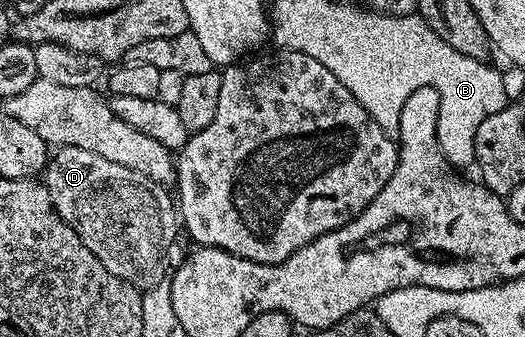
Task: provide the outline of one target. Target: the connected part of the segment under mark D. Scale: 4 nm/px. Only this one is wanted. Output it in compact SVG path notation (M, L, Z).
M61 146L52 153L49 163L45 166L43 183L51 194L51 202L59 214L59 218L63 218L63 222L67 222L77 231L83 246L87 246L87 250L91 250L91 254L95 254L95 258L99 258L99 262L103 262L103 266L107 266L107 270L111 270L111 274L131 282L136 288L142 290L153 288L161 279L163 279L162 281L166 279L165 263L169 260L169 251L173 248L173 239L177 236L177 228L179 232L179 212L175 207L174 197L170 193L169 196L165 193L168 191L152 184L143 174L139 174L135 170L127 170L127 166L119 166L119 162L107 162L107 158L102 158L100 154L91 154L91 150L79 150L79 146Z

